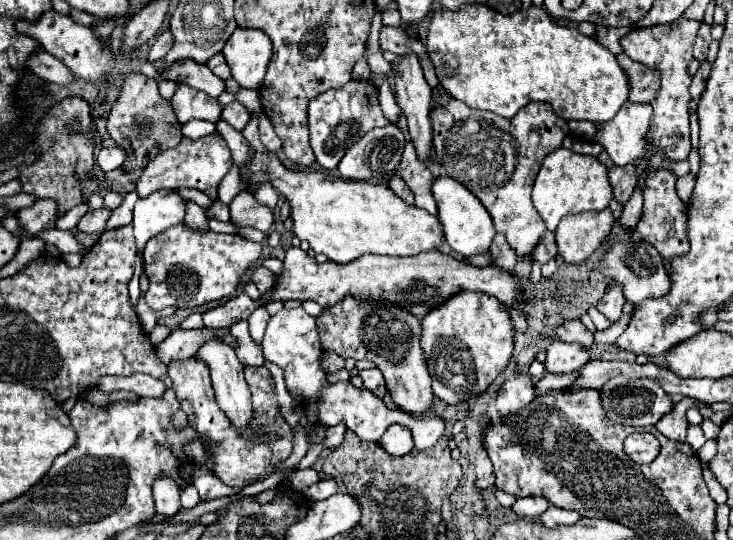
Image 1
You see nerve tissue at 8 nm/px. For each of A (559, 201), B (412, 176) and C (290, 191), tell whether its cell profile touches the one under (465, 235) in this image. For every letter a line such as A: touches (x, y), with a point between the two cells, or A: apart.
A: apart
B: touches (432, 197)
C: touches (441, 227)

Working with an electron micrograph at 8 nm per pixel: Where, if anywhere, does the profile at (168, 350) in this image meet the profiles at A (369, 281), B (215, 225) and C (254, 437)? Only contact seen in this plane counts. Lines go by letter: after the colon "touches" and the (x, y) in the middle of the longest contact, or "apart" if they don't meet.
A: touches (216, 328)
B: apart
C: touches (180, 360)

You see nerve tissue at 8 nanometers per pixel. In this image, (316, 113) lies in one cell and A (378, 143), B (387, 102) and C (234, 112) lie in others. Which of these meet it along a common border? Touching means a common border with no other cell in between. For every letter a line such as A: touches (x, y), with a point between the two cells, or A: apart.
A: touches (356, 141)
B: touches (381, 106)
C: apart

